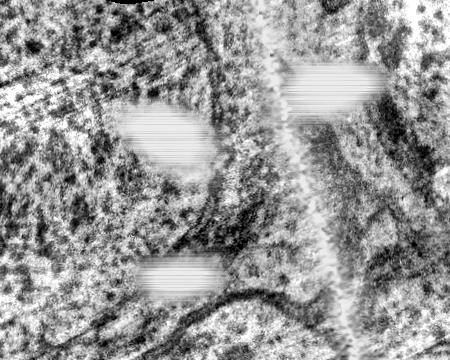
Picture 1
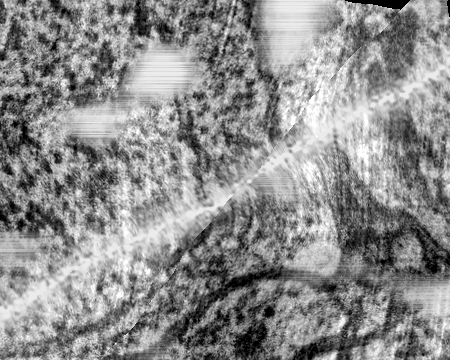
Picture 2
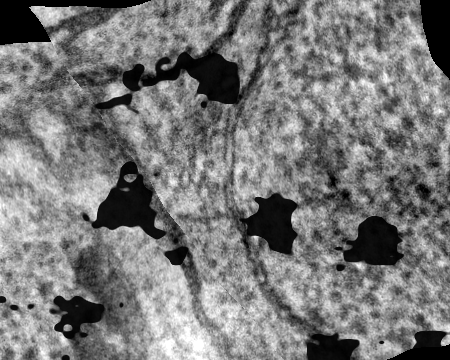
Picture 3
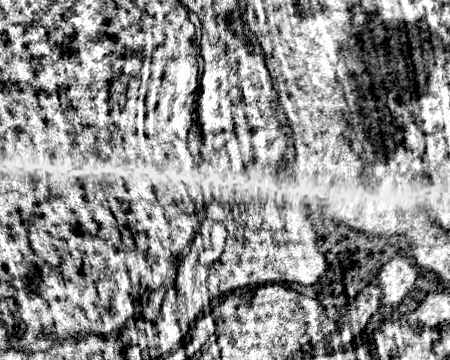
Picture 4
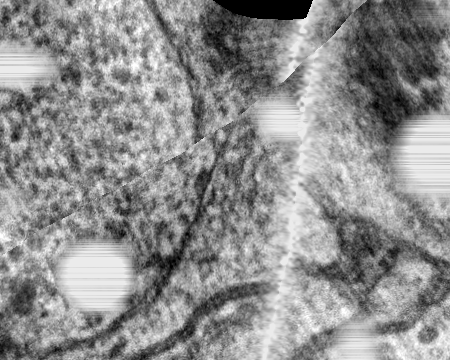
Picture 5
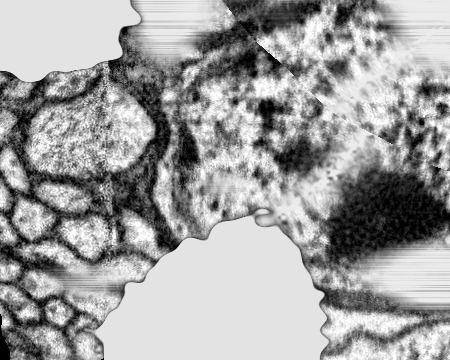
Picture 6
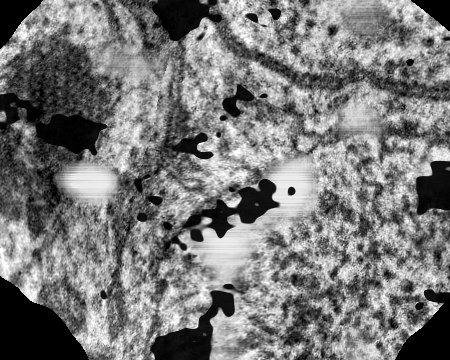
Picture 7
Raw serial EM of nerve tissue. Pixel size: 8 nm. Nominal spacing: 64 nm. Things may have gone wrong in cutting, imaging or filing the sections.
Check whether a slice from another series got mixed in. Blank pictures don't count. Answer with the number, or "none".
6

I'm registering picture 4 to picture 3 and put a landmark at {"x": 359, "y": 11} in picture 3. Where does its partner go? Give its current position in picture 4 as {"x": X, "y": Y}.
{"x": 66, "y": 287}

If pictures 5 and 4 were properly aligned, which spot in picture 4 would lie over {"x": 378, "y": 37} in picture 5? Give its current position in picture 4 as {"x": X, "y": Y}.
{"x": 374, "y": 62}

